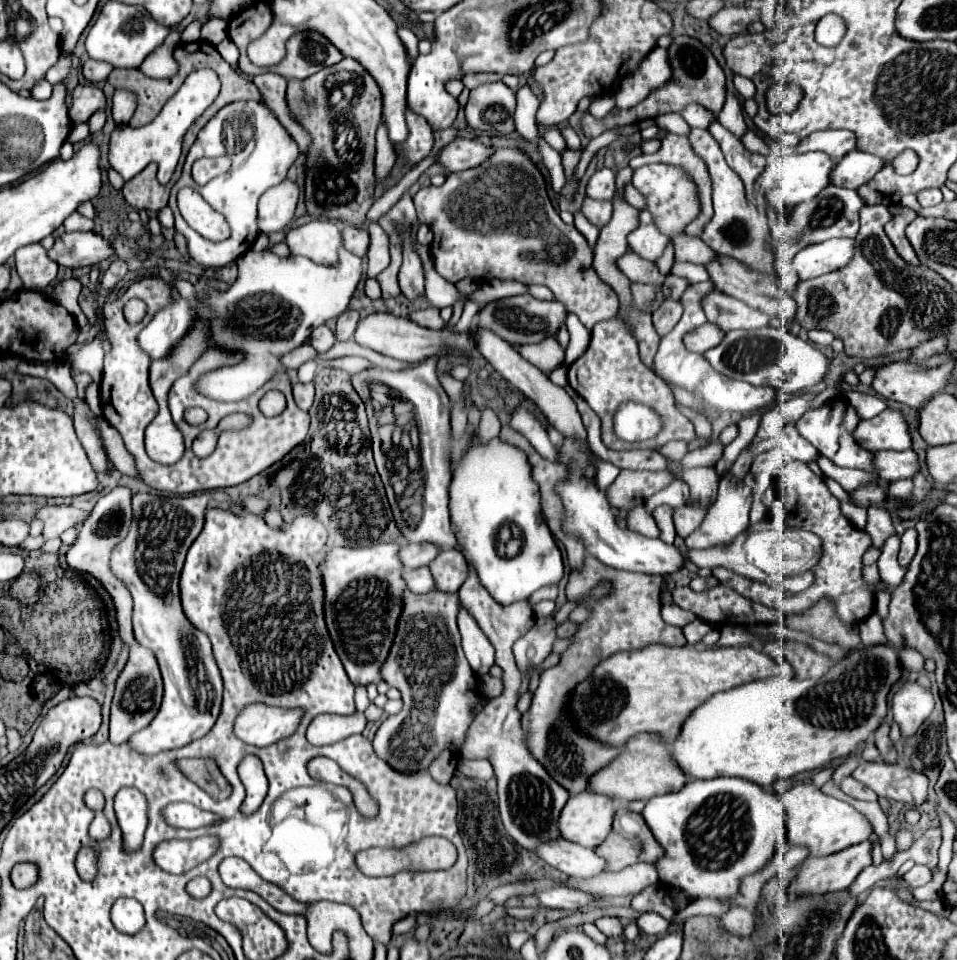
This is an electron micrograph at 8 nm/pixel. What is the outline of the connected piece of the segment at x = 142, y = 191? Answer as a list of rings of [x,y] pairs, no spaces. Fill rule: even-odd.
[[[180,161],[178,171],[174,175],[174,179],[168,185],[160,185],[156,175],[154,175],[154,167],[146,167],[142,173],[138,173],[134,179],[126,181],[122,193],[124,199],[130,207],[134,207],[136,211],[146,209],[146,211],[160,211],[162,207],[168,205],[168,195],[172,185],[176,183],[176,179],[180,177],[180,167],[184,161]]]

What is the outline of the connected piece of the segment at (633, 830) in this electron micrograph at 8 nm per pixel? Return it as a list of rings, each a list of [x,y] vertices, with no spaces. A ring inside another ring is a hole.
[[[618,809],[614,827],[606,841],[596,847],[596,853],[610,861],[610,871],[620,871],[640,861],[656,863],[658,859],[662,859],[664,849],[654,839],[640,813]]]

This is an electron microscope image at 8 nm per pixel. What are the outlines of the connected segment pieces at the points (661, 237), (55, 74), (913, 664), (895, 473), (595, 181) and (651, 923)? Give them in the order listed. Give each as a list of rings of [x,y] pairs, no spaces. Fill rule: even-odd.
[[[654,223],[640,225],[638,229],[634,229],[628,235],[630,251],[634,251],[636,255],[640,255],[642,259],[648,259],[648,261],[658,261],[664,255],[668,243],[670,243],[670,239]]]
[[[66,53],[64,61],[58,61],[54,67],[48,69],[46,81],[50,81],[52,85],[64,83],[64,79],[70,75],[70,71],[72,71],[72,53]]]
[[[902,649],[898,653],[902,655],[902,665],[906,665],[906,671],[924,671],[924,657],[920,653],[916,653],[914,649]]]
[[[914,449],[906,451],[878,451],[874,465],[878,469],[878,475],[888,481],[898,479],[912,479],[920,471],[918,453]]]
[[[602,167],[590,177],[586,195],[594,199],[612,199],[614,189],[616,189],[616,171],[612,167]]]
[[[654,911],[644,913],[642,917],[638,917],[636,923],[638,923],[638,927],[640,927],[644,933],[648,933],[648,935],[666,933],[666,929],[668,929],[668,925],[670,925],[662,915],[658,915],[658,913],[654,913]]]

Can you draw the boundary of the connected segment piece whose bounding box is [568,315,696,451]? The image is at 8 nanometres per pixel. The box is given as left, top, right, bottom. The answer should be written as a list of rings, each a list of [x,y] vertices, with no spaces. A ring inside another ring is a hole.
[[[614,315],[612,319],[594,325],[590,347],[586,349],[586,353],[580,359],[576,359],[568,367],[568,381],[570,381],[570,387],[602,419],[602,441],[604,441],[604,445],[608,449],[616,449],[616,451],[656,449],[656,447],[666,445],[672,439],[682,439],[682,441],[690,443],[694,439],[694,435],[696,435],[692,423],[680,411],[674,409],[674,395],[668,389],[668,385],[640,361],[640,357],[638,357],[638,341],[636,341],[636,337],[632,333],[632,323],[622,319],[620,315]],[[626,399],[636,399],[636,401],[648,403],[650,407],[668,407],[666,409],[668,417],[666,417],[664,431],[658,437],[654,437],[650,441],[642,441],[642,443],[618,441],[618,437],[614,437],[614,431],[612,431],[612,415],[614,415],[614,409]]]

